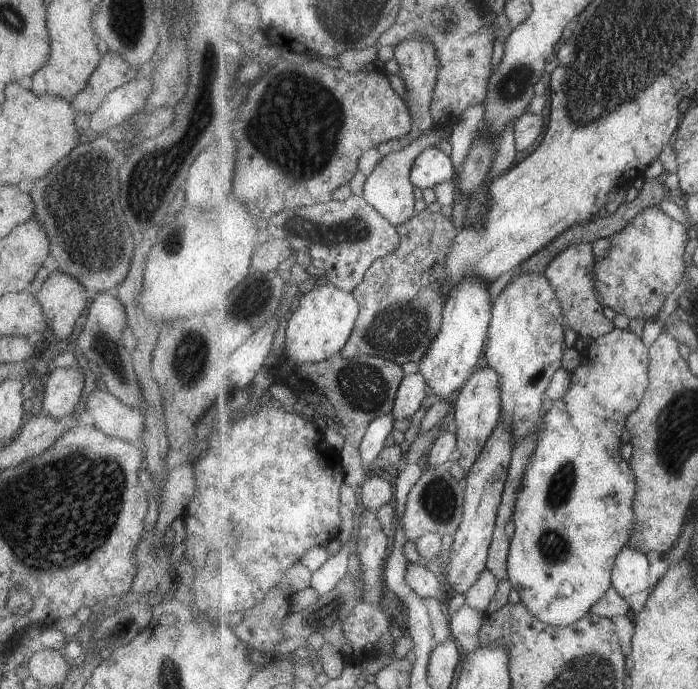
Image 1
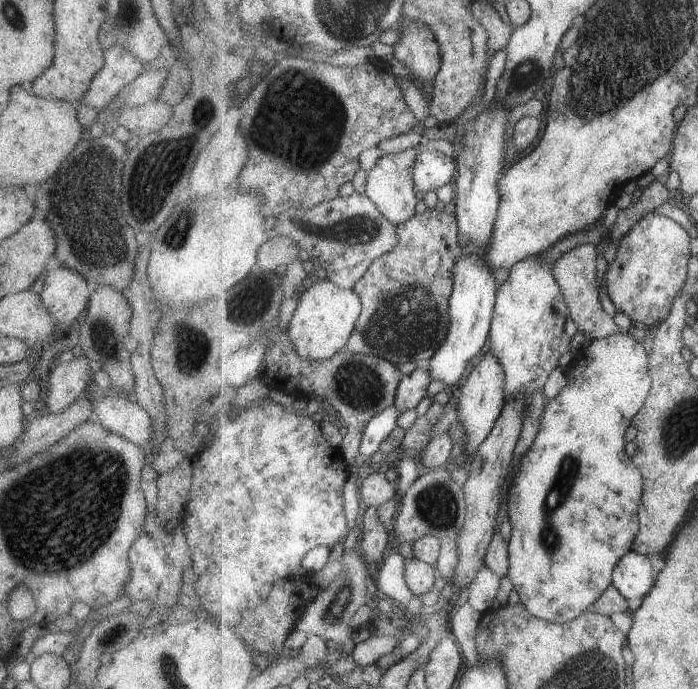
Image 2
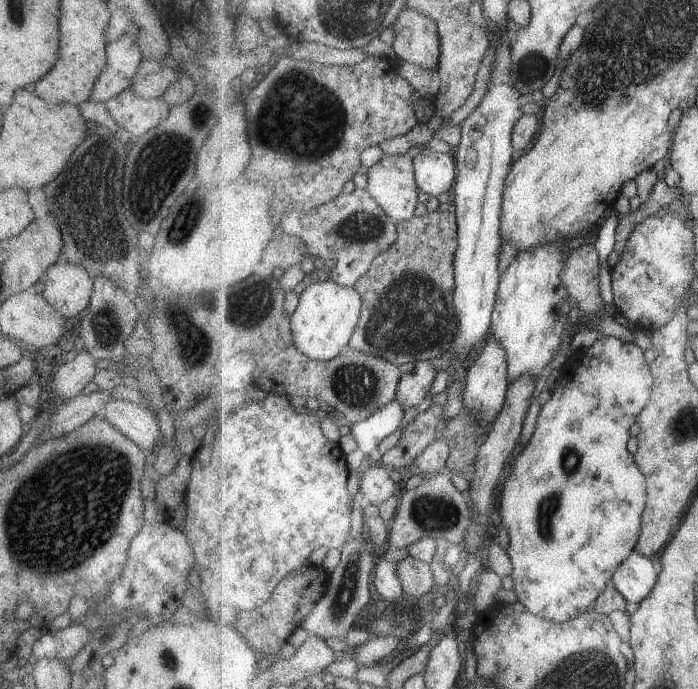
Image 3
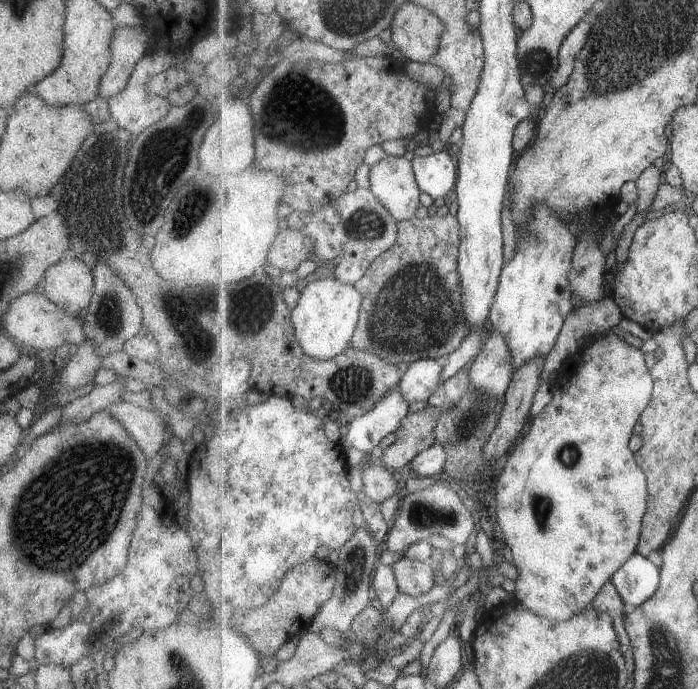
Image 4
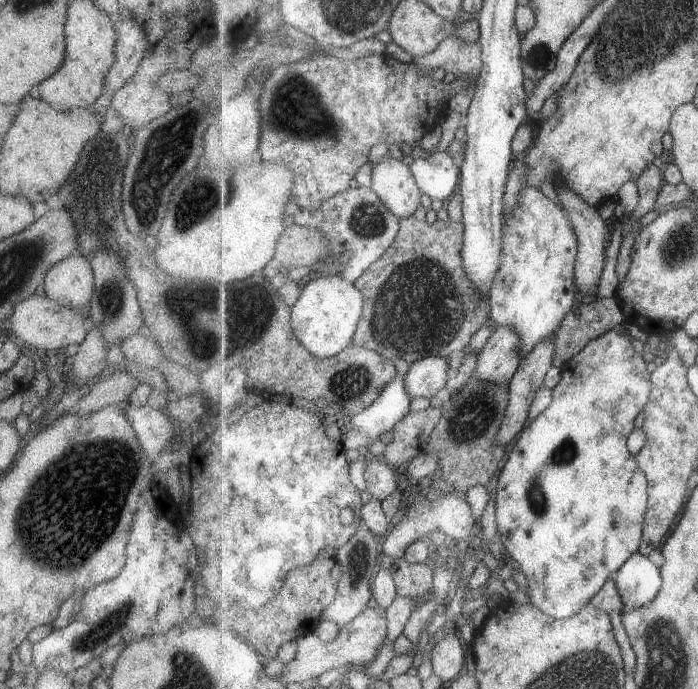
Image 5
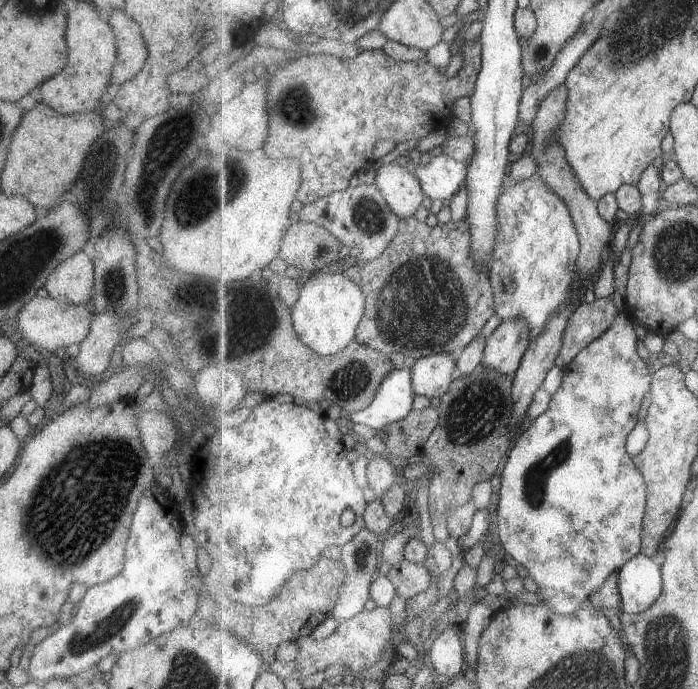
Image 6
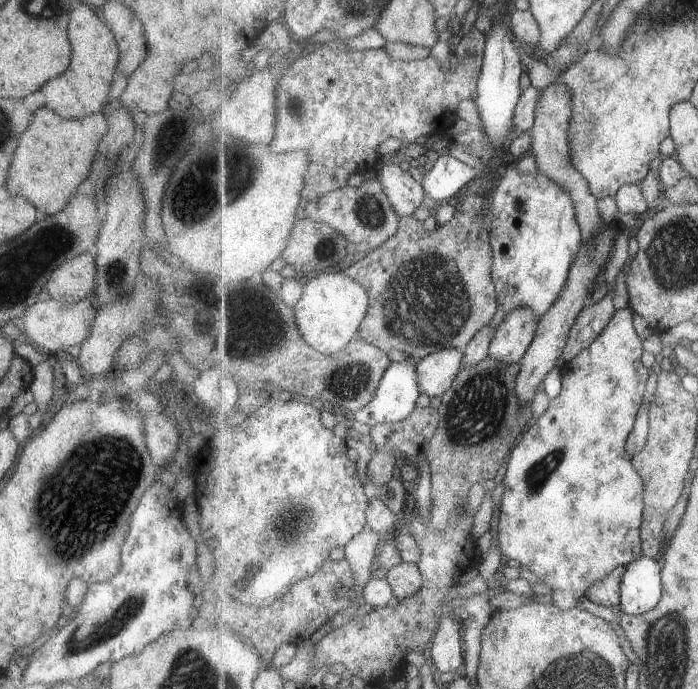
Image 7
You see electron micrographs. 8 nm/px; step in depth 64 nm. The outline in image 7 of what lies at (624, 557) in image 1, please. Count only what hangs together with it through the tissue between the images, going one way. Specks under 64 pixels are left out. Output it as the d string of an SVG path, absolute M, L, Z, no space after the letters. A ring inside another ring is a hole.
M645 556L627 565L620 602L625 614L639 616L660 603L664 593L662 567L662 561Z

